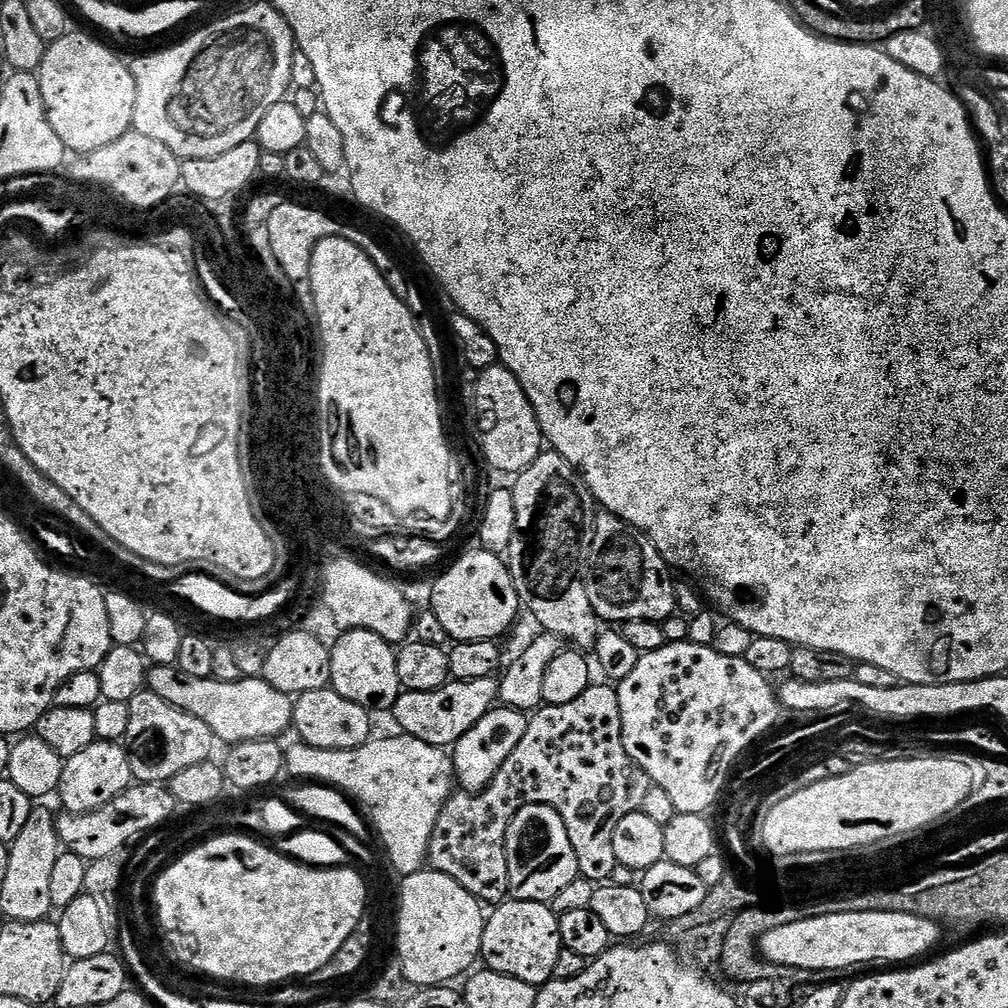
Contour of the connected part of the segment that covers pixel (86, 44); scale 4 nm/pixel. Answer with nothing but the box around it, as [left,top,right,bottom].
[38,34,136,153]

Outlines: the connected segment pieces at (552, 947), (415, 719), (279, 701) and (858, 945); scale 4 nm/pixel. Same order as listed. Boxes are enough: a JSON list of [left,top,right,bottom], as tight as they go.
[[480,898,561,984],[390,678,500,749],[146,664,293,746],[758,910,941,974]]

